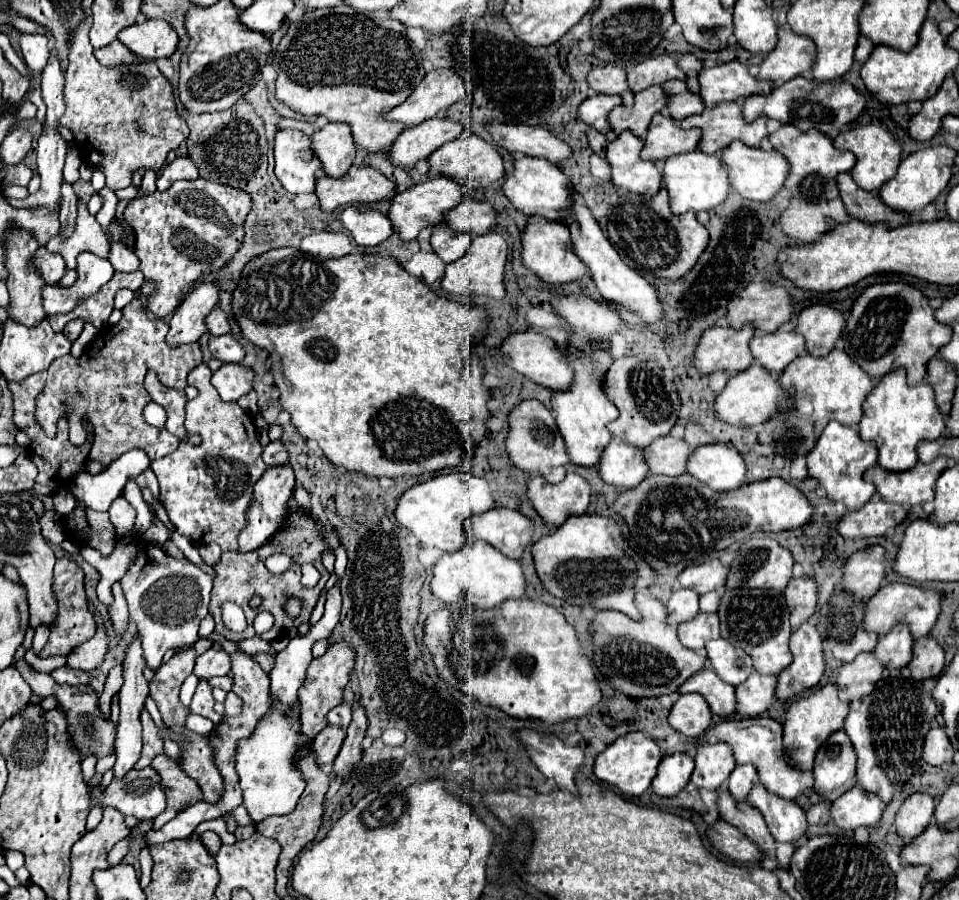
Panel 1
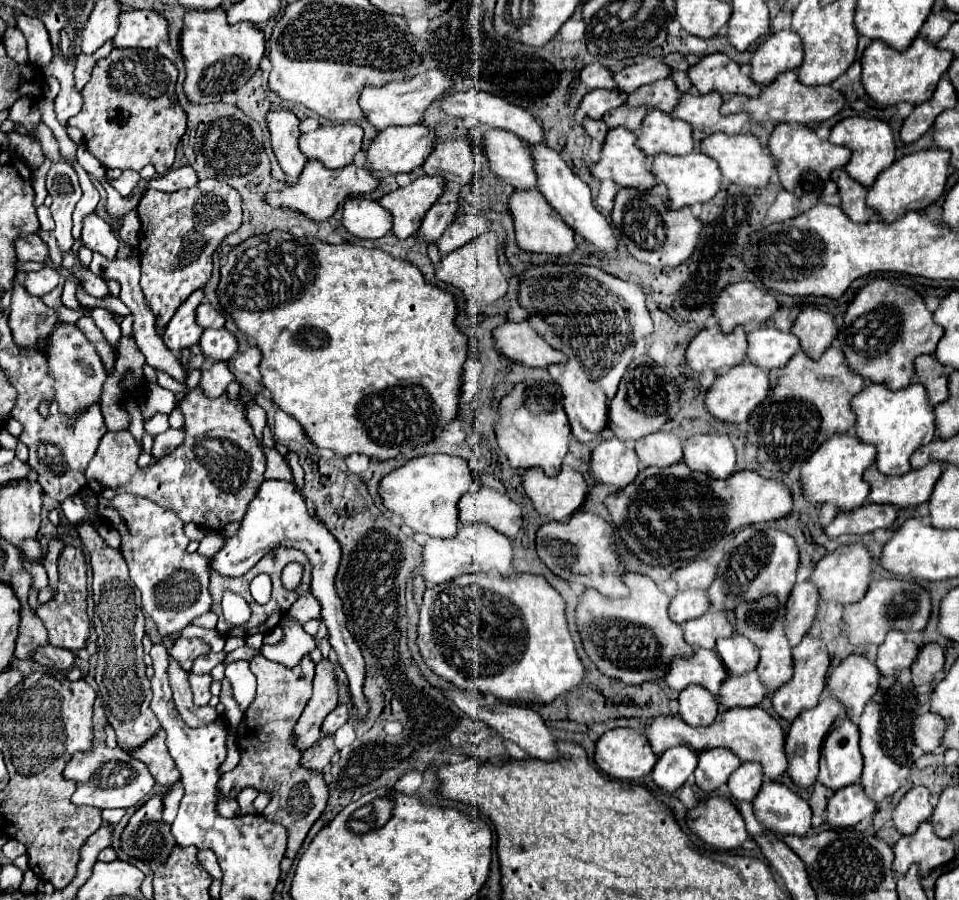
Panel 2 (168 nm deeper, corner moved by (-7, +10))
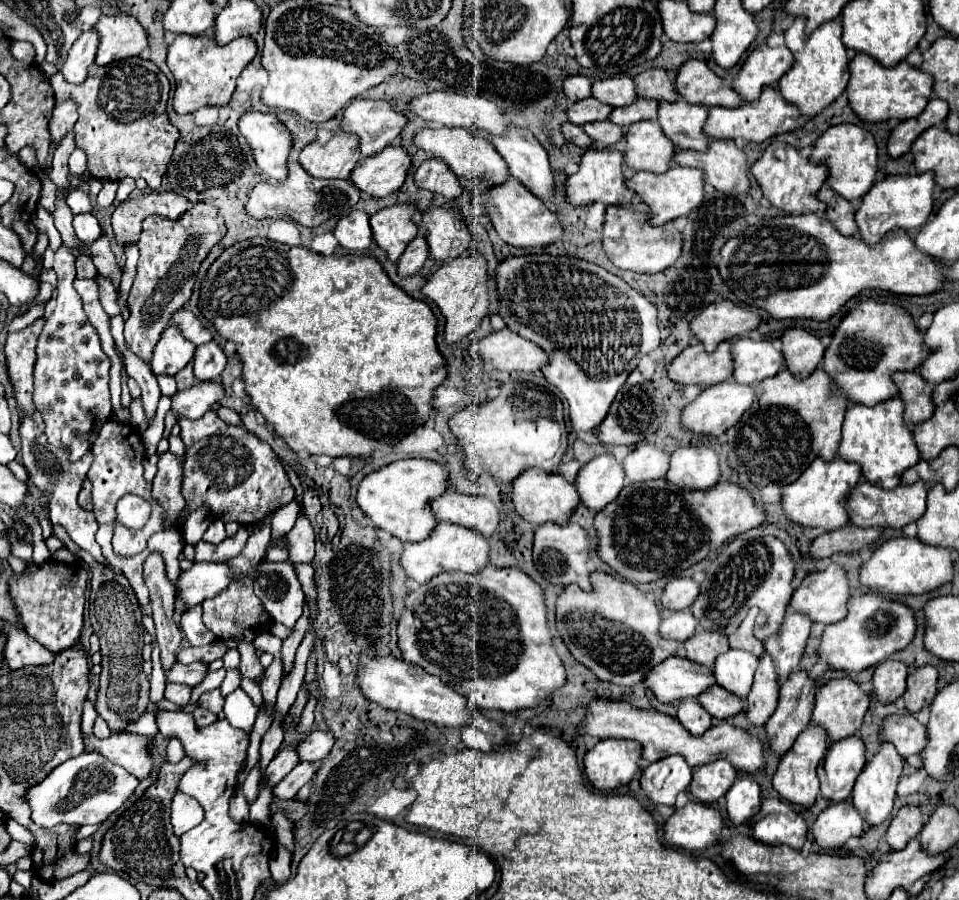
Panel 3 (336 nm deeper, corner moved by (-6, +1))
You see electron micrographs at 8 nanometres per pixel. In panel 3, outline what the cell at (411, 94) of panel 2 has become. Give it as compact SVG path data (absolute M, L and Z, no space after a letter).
M353 100L343 112L341 126L361 138L361 154L367 158L393 144L407 122L391 100Z

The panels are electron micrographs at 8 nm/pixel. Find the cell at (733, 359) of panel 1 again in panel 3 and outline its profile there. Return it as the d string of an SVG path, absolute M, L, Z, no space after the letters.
M701 342L685 348L669 366L669 378L677 384L697 384L701 388L725 382L733 376L733 342L721 342L717 350L705 352Z

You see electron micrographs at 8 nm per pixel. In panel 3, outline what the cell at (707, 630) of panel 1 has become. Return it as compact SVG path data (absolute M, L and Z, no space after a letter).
M697 630L693 638L683 642L685 646L685 658L699 662L707 668L715 664L715 658L729 650L727 636L721 632L709 632L709 630Z

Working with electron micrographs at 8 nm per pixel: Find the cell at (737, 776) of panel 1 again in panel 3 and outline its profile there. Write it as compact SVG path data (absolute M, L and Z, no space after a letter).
M737 778L735 784L725 794L727 814L733 824L743 824L757 814L761 808L759 784L751 778Z

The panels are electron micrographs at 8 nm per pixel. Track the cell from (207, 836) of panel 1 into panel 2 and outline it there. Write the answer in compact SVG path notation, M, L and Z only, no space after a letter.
M204 849L204 851L198 851L198 855L196 855L196 857L198 857L198 863L200 863L200 867L202 867L202 869L204 869L204 871L206 871L210 877L214 877L214 879L222 879L222 871L212 851L208 851L208 849Z

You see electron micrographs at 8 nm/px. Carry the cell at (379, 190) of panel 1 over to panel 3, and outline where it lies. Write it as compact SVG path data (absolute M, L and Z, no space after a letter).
M289 162L287 180L281 182L277 188L267 184L267 182L257 184L251 190L245 208L257 220L263 220L263 218L289 218L293 222L299 222L303 226L313 228L313 226L323 224L329 218L347 214L357 204L359 194L361 192L357 190L353 180L349 180L349 178L347 180L319 180L319 178L313 178L309 172L305 172L305 168L299 162Z

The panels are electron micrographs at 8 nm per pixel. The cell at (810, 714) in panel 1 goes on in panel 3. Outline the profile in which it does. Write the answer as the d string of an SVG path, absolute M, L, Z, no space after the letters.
M809 724L795 740L795 744L781 756L779 768L773 776L773 788L781 794L781 798L785 798L791 804L799 804L799 806L811 806L815 802L815 798L819 796L819 778L817 778L817 764L821 762L821 758L827 752L827 732L825 728L817 726L817 724Z

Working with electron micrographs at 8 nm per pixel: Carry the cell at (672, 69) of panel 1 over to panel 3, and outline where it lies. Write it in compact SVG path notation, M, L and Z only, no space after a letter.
M615 76L601 82L593 82L593 98L611 104L611 106L629 106L637 100L637 86L633 86L633 78Z

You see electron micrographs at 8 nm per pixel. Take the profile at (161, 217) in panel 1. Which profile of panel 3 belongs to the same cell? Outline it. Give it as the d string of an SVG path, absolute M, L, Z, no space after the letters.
M195 202L195 206L177 220L159 218L159 214L143 220L143 232L137 242L137 276L129 294L131 316L125 322L125 340L127 346L145 362L149 362L153 346L157 346L163 330L169 326L169 314L173 314L173 310L181 310L189 302L201 262L223 236L225 222L209 202Z

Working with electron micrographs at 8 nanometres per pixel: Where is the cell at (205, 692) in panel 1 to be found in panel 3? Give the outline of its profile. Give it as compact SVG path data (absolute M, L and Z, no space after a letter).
M169 684L165 686L165 698L179 704L179 706L187 706L189 700L191 700L191 686L185 686L185 684Z

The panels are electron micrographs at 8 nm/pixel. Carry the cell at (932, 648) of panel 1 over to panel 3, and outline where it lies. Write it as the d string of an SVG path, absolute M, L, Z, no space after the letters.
M931 664L913 668L907 678L907 690L903 694L907 710L919 712L923 706L931 704L937 694L937 668Z

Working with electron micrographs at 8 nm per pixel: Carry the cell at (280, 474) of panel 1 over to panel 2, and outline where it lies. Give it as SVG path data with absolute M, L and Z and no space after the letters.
M264 481L258 495L250 503L250 509L238 529L238 533L224 541L224 547L208 557L208 567L214 569L218 575L224 577L242 577L248 569L252 569L266 553L276 547L294 547L306 553L312 565L312 583L310 589L322 605L322 619L330 631L330 645L334 647L340 665L344 667L348 681L350 681L350 695L358 707L358 715L364 717L368 711L366 699L362 697L362 681L364 681L364 659L360 647L352 639L350 631L346 629L346 617L342 613L342 603L334 589L334 573L340 561L340 545L334 537L322 527L322 523L308 515L304 497L296 491L294 483L288 481Z

